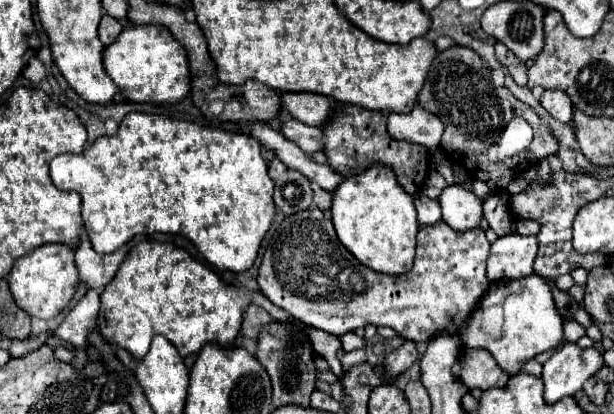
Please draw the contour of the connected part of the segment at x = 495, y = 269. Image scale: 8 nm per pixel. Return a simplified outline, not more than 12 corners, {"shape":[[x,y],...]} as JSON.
{"shape":[[518,232],[490,246],[488,280],[532,274],[538,238]]}

